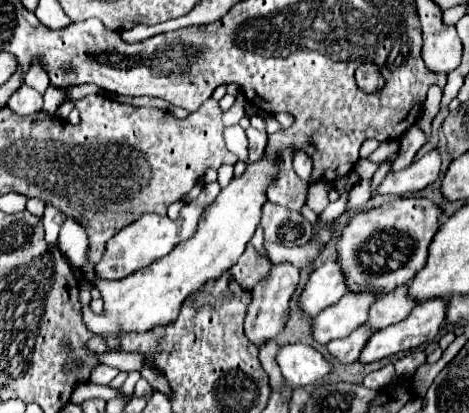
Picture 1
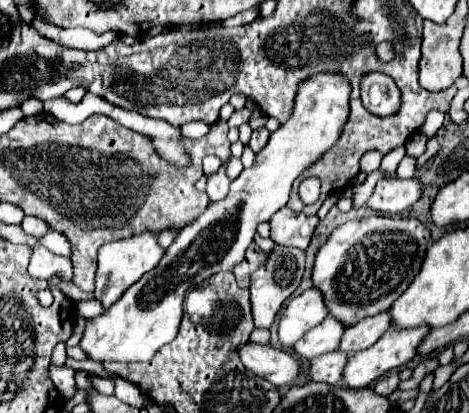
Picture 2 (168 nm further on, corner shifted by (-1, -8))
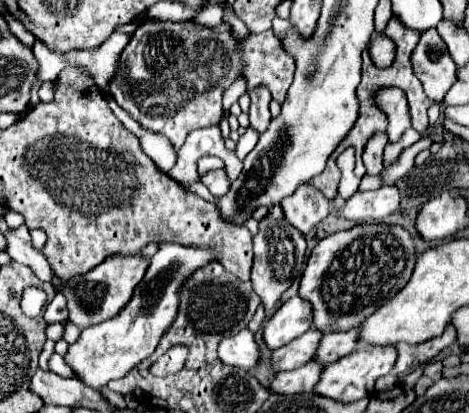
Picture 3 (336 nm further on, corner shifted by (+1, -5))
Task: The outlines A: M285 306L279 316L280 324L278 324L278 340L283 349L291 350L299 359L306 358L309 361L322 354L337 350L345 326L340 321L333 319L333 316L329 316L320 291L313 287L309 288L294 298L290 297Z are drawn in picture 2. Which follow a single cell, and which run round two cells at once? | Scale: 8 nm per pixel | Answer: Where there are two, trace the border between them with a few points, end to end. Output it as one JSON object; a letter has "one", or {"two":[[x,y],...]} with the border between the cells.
{"A":{"two":[[328,316],[320,323],[308,329],[290,347],[291,349]]}}

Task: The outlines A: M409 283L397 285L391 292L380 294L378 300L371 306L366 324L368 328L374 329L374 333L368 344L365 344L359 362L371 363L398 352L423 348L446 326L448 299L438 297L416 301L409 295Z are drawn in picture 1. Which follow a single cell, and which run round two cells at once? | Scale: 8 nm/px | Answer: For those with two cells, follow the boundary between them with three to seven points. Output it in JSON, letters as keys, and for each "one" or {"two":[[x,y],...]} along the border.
{"A":{"two":[[418,301],[405,317],[374,332]]}}

